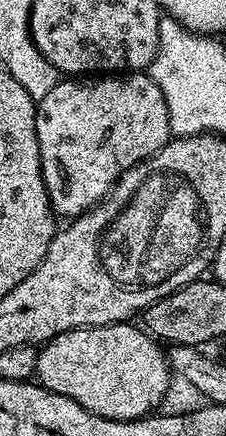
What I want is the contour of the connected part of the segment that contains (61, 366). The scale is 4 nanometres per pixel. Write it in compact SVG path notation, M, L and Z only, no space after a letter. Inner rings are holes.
M126 321L106 327L76 327L50 339L37 353L36 382L57 395L71 397L71 401L104 419L144 419L156 412L169 391L171 368L162 344L140 326L133 325Z

